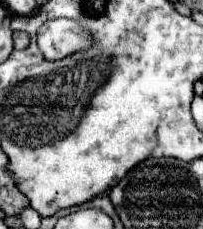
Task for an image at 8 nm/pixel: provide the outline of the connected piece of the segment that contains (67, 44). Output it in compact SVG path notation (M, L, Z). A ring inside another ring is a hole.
M64 18L46 21L37 35L37 43L43 56L50 61L60 60L80 48L88 48L90 36L76 22Z

